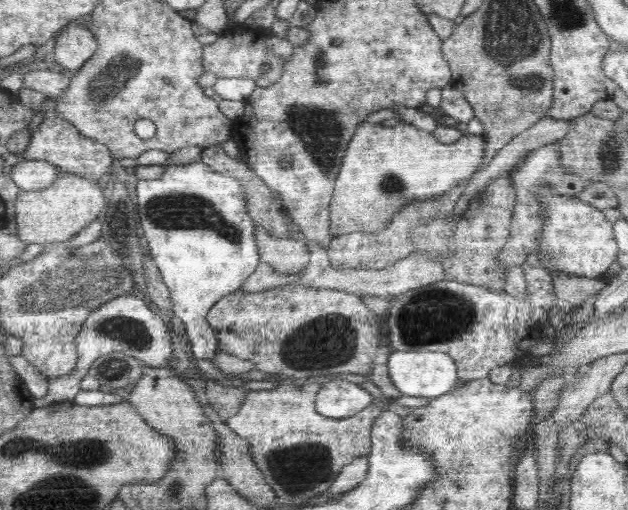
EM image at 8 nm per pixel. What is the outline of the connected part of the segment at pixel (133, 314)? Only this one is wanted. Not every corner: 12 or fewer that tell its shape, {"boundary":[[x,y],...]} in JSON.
{"boundary":[[138,293],[90,312],[76,368],[48,378],[35,407],[73,401],[100,356],[172,362],[171,329]]}

